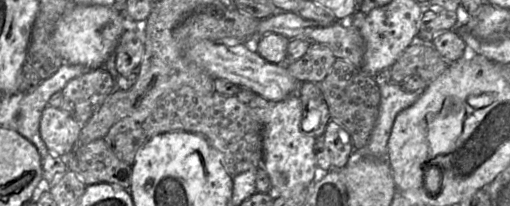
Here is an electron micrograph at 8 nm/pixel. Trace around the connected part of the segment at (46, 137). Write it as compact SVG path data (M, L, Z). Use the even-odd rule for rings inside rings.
M45 107L40 120L40 134L49 152L64 156L79 143L82 126L60 108Z

